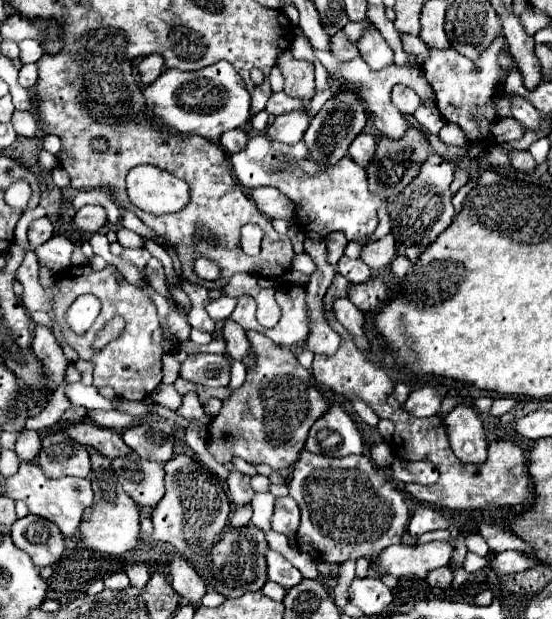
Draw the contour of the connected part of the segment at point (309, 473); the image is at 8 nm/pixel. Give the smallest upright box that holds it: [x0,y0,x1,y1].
[289,451,409,563]

